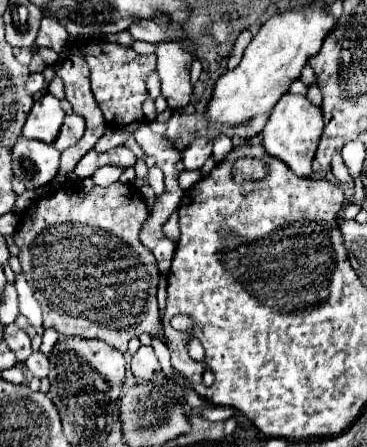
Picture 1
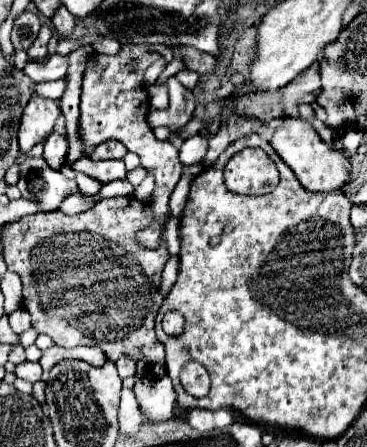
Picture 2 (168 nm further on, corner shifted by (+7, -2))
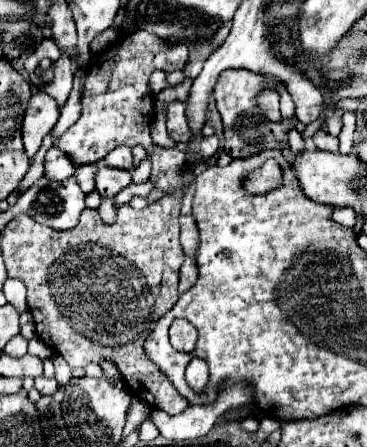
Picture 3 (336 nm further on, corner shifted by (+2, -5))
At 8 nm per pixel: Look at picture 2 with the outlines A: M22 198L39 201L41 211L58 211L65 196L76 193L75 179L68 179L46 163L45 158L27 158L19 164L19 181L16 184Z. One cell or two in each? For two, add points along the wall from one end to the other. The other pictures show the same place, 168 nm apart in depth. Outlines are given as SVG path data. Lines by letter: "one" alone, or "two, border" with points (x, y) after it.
A: one

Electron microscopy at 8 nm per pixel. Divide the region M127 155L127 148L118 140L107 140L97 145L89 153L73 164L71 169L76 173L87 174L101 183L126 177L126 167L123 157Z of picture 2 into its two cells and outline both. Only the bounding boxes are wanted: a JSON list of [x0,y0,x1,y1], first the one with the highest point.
[[89,140,127,161],[70,153,126,183]]

